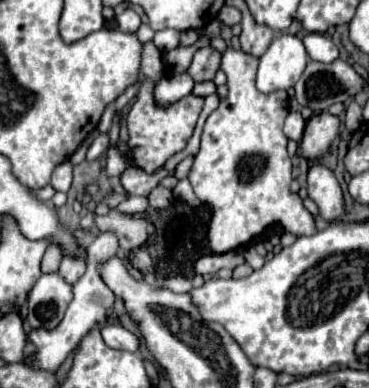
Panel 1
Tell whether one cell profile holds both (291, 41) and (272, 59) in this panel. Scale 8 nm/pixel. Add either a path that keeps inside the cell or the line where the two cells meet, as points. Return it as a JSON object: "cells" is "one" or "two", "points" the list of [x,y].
{"cells":"one","points":[[281,58]]}

